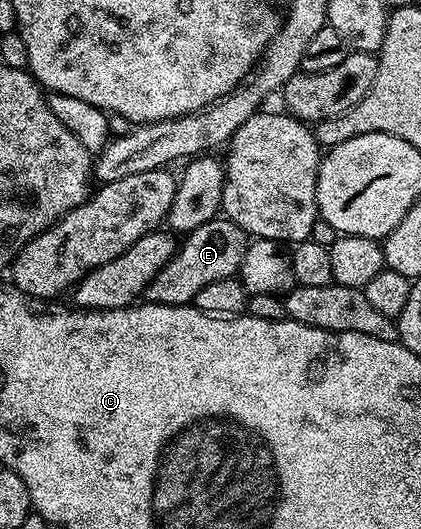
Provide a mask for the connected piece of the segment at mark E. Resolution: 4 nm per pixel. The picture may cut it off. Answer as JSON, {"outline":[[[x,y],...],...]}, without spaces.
{"outline":[[[214,219],[203,223],[203,227],[195,227],[184,234],[183,240],[177,248],[177,253],[151,279],[146,287],[144,296],[154,305],[187,305],[192,303],[195,295],[207,283],[215,283],[218,279],[237,277],[241,272],[243,255],[247,251],[250,238],[231,220]]]}

